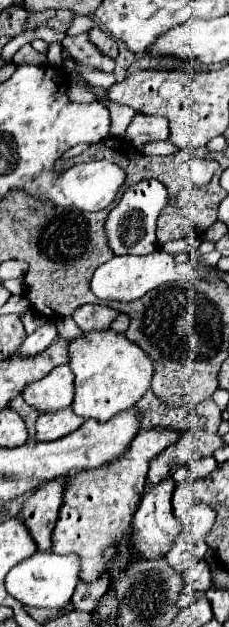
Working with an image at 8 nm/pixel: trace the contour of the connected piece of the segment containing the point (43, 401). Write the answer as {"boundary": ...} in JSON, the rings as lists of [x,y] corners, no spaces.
{"boundary":[[[57,365],[41,381],[23,389],[23,399],[39,411],[57,411],[73,403],[73,373],[69,365]]]}

